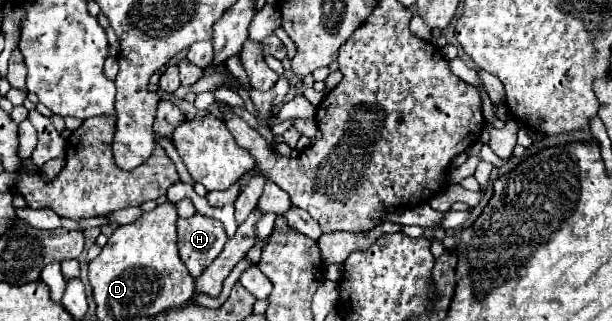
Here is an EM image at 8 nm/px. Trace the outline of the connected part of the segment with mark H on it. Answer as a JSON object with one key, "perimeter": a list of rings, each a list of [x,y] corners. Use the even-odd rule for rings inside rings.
{"perimeter":[[[194,214],[192,218],[178,220],[178,252],[180,252],[180,258],[186,264],[188,272],[192,274],[192,278],[198,278],[212,264],[212,260],[222,252],[226,242],[228,242],[228,236],[224,232],[224,226],[216,218]]]}

